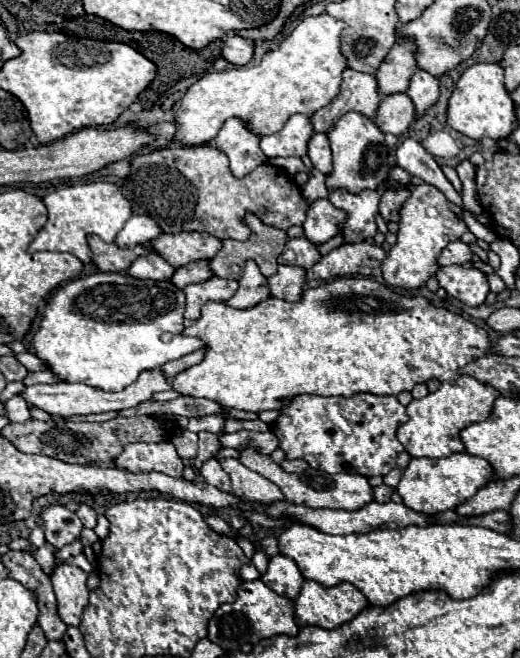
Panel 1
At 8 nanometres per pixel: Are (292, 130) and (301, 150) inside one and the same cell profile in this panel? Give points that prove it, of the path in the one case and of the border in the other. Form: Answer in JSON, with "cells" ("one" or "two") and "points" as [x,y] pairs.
{"cells":"one","points":[[302,136]]}

